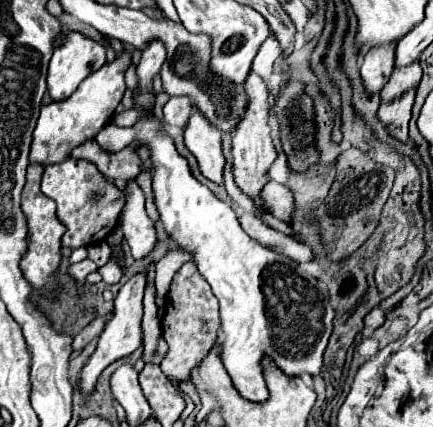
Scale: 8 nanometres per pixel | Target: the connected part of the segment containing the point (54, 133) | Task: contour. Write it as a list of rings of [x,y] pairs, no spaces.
[[[122,53],[116,57],[114,63],[104,65],[100,71],[92,73],[88,79],[80,83],[80,87],[64,101],[52,101],[48,105],[42,105],[40,117],[34,129],[34,139],[30,145],[30,165],[40,163],[40,165],[52,165],[52,163],[62,163],[70,157],[72,149],[82,145],[84,141],[90,141],[98,135],[98,131],[110,123],[114,109],[118,107],[126,83],[124,83],[124,71],[130,65],[130,53]]]

